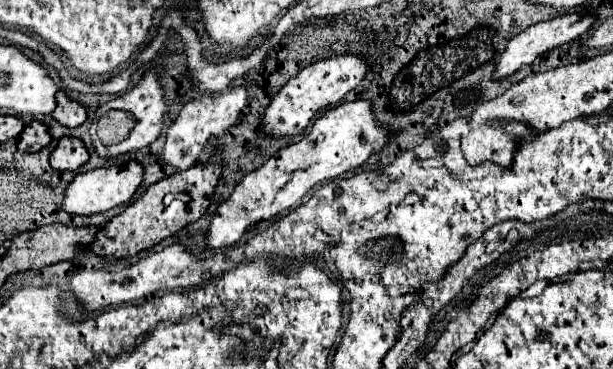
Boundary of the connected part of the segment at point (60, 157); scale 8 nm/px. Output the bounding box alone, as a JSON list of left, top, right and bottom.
[51,136,89,170]

